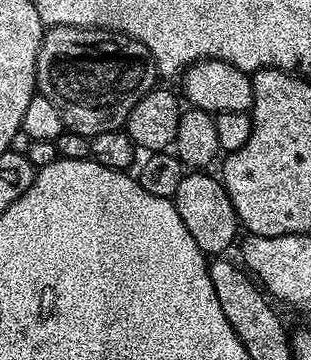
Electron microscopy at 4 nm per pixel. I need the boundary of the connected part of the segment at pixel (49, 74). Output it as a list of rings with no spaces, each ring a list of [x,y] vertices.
[[[51,26],[41,38],[37,57],[37,88],[41,95],[63,116],[66,131],[82,134],[90,139],[99,132],[111,132],[124,127],[127,116],[148,90],[158,85],[159,75],[151,52],[139,40],[113,30],[99,30],[96,26]]]

